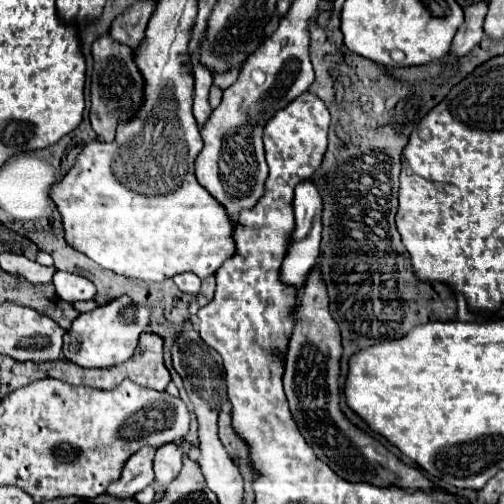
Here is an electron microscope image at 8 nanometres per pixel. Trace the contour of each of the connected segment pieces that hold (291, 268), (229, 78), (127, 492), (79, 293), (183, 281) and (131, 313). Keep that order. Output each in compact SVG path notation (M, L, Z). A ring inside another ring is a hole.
M309 179L301 181L295 187L295 231L293 231L293 241L287 249L287 257L281 267L281 279L285 283L291 283L295 287L303 287L307 273L317 265L319 259L319 243L321 243L321 213L323 213L323 197L317 189L317 185Z
M231 67L229 71L223 71L221 75L219 73L213 75L213 83L217 83L221 89L227 89L235 79L237 79L237 67Z
M139 449L133 453L127 459L121 477L107 487L107 495L115 499L129 499L141 489L149 487L153 483L153 455L155 449Z
M57 271L53 277L53 285L59 293L59 297L63 297L63 301L77 301L77 299L93 299L95 297L95 285L81 275L75 273L65 273L65 271Z
M183 273L179 277L173 277L173 281L179 287L179 291L189 293L189 295L197 295L199 289L201 289L201 279L195 277L193 273Z
M119 297L107 305L99 305L89 313L81 313L65 333L63 359L81 367L113 367L133 357L139 335L149 325L149 309L135 305L129 297Z

